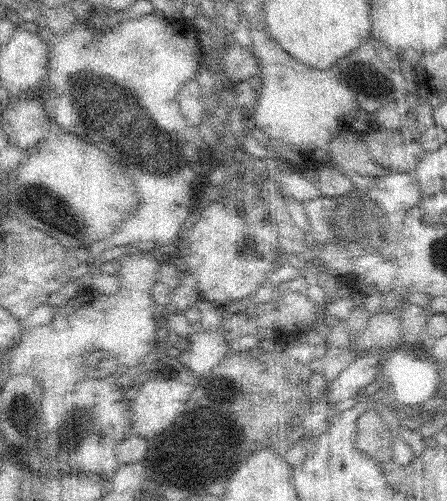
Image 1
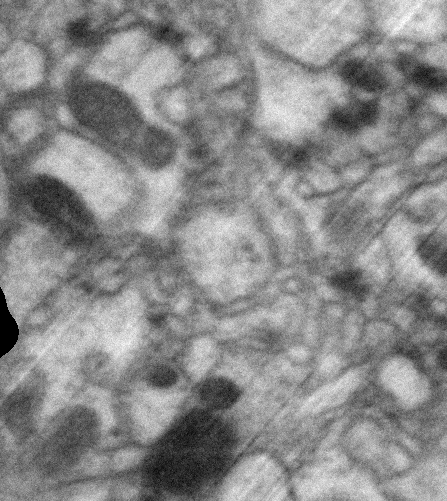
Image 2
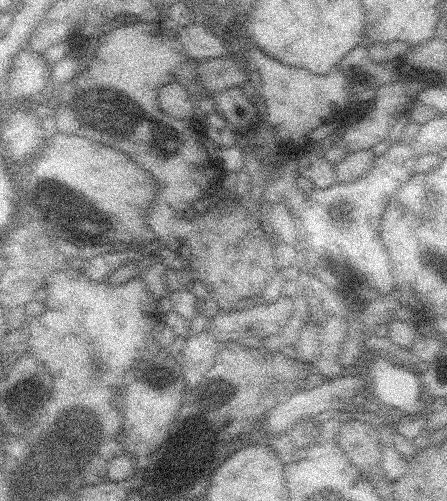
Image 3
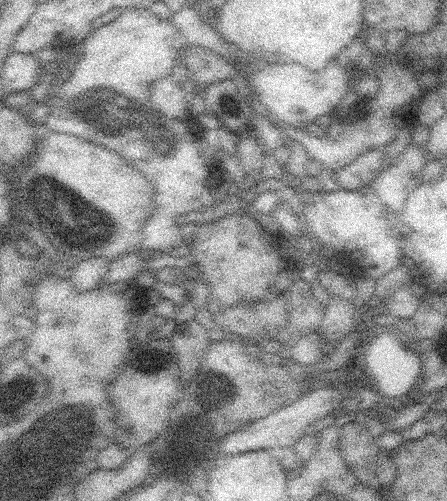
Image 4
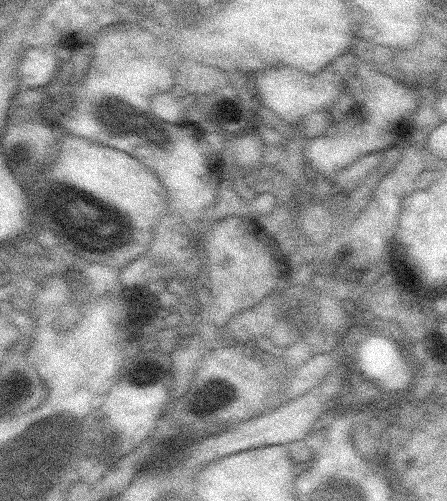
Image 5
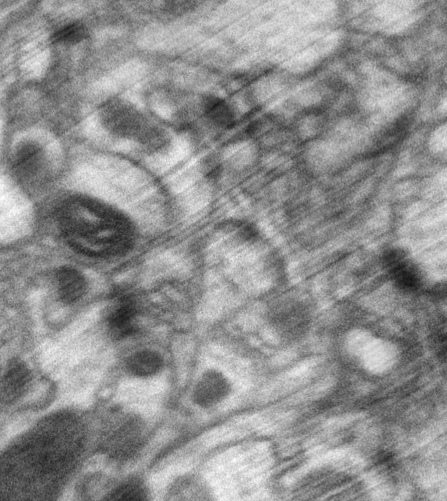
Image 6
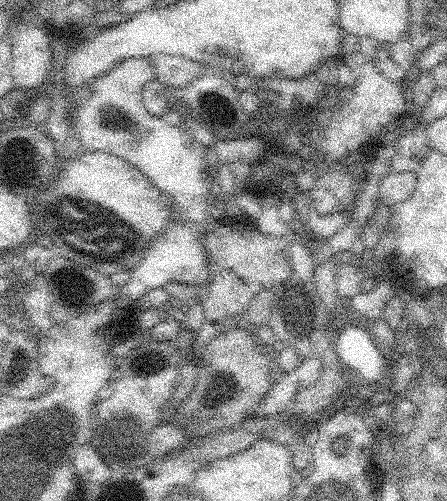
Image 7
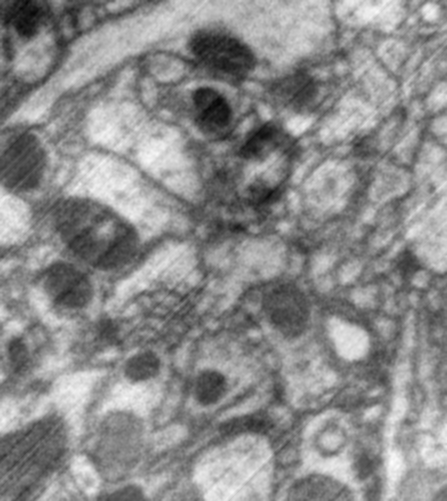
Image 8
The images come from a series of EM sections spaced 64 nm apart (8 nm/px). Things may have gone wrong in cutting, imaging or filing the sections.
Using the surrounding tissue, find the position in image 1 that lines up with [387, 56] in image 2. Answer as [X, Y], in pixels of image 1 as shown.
[385, 61]

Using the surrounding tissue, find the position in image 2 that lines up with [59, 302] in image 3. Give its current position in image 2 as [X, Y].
[57, 311]

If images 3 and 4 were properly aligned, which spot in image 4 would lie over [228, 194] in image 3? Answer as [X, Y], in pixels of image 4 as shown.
[229, 196]

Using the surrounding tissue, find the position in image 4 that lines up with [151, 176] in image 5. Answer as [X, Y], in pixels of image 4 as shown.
[144, 180]

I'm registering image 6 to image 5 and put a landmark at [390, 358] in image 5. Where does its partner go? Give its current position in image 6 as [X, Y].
[395, 357]

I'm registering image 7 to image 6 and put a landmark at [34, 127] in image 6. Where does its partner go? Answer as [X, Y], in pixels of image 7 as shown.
[25, 128]

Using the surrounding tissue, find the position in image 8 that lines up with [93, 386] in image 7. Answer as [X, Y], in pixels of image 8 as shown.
[92, 390]

